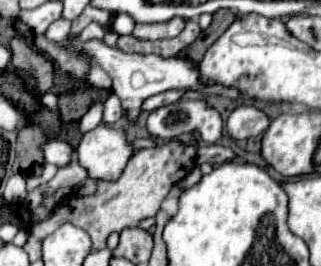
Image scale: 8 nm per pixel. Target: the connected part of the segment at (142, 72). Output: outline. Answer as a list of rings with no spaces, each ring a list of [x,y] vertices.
[[[59,18],[55,22],[49,24],[49,28],[45,30],[45,38],[49,42],[53,42],[55,46],[61,46],[65,50],[69,50],[71,54],[83,58],[89,66],[99,66],[103,68],[109,78],[113,80],[113,92],[119,96],[123,112],[127,116],[129,122],[137,122],[139,114],[141,114],[141,106],[147,98],[167,92],[167,90],[175,90],[175,88],[185,88],[185,90],[199,90],[205,94],[221,94],[221,96],[229,96],[229,98],[239,98],[241,94],[233,88],[223,88],[223,86],[203,86],[199,82],[199,70],[197,66],[187,60],[187,58],[161,58],[155,54],[127,54],[119,48],[107,46],[103,40],[87,40],[81,42],[79,34],[71,34],[71,22],[65,18]]]

